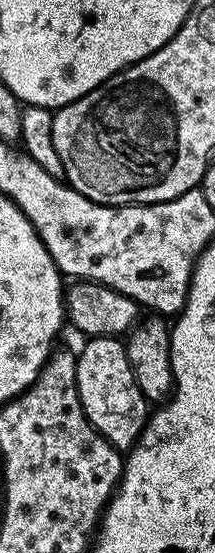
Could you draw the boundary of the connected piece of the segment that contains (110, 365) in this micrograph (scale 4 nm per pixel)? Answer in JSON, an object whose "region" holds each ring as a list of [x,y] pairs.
{"region":[[[91,336],[84,342],[87,343],[84,344],[83,351],[78,351],[75,359],[77,392],[81,400],[81,408],[102,438],[109,440],[109,444],[113,444],[120,452],[130,451],[139,437],[143,435],[143,428],[147,425],[149,403],[144,398],[141,388],[137,388],[137,380],[133,380],[133,368],[129,364],[127,347],[115,336]]]}

